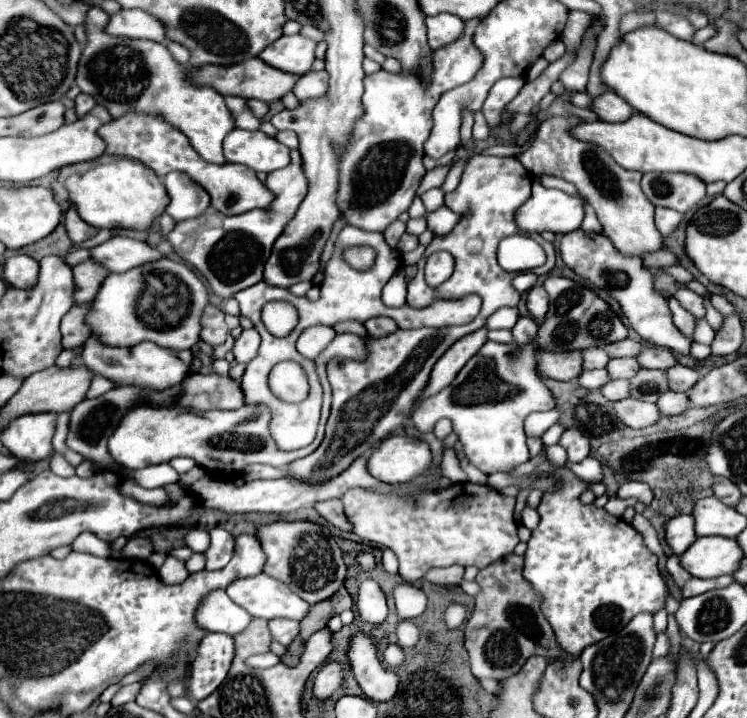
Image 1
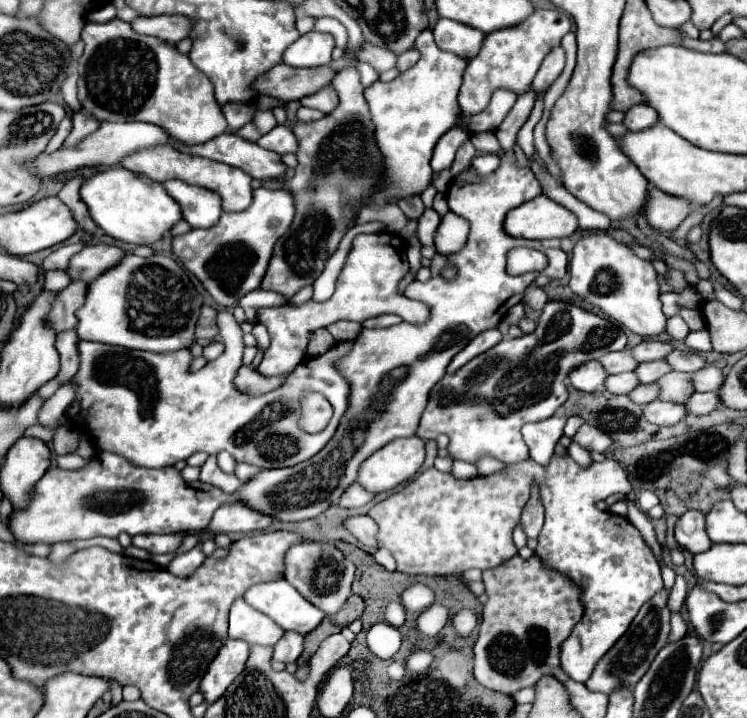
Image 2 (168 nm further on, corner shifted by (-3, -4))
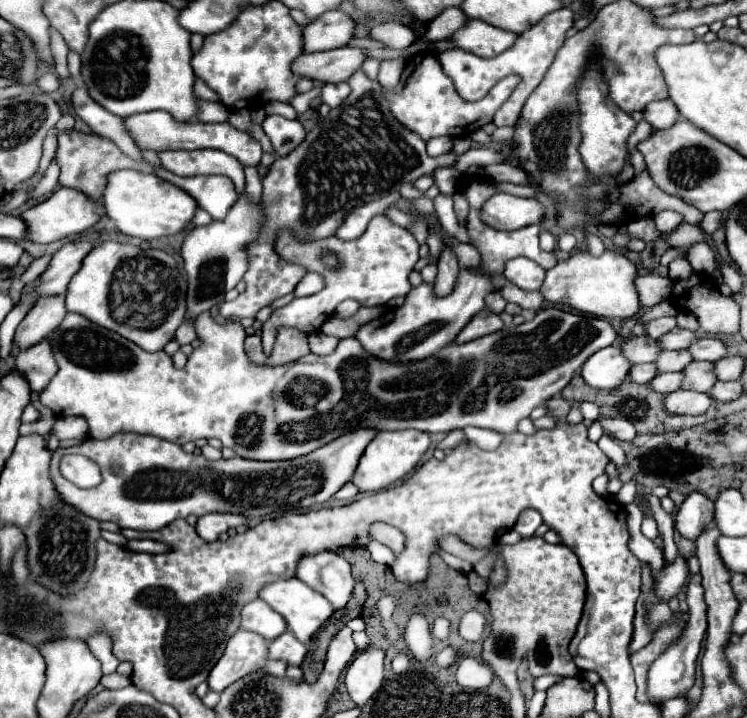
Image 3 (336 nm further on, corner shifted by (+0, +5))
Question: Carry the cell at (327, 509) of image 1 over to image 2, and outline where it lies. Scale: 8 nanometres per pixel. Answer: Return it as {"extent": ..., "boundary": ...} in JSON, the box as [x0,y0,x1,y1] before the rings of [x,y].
{"extent":[343,515,377,547],"boundary":[[[353,515],[347,517],[343,521],[343,527],[365,547],[377,547],[375,541],[375,533],[377,533],[377,525],[369,519],[369,515]]]}

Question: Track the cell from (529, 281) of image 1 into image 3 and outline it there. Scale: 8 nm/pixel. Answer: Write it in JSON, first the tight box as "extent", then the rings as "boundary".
{"extent":[540,250,642,322],"boundary":[[[606,250],[596,258],[590,252],[576,252],[574,256],[560,260],[554,268],[546,270],[540,294],[547,302],[566,304],[580,314],[621,322],[630,316],[636,316],[642,308],[634,290],[634,278],[636,264],[632,264],[624,254]]]}

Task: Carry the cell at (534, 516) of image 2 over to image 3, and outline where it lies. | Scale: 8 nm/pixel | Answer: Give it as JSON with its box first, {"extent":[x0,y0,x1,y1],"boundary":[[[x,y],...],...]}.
{"extent":[514,510,544,538],"boundary":[[[524,510],[524,512],[520,514],[514,530],[516,530],[522,538],[528,538],[528,536],[532,536],[532,534],[536,532],[536,528],[538,528],[542,522],[544,522],[544,520],[542,520],[540,512],[536,512],[536,510]]]}

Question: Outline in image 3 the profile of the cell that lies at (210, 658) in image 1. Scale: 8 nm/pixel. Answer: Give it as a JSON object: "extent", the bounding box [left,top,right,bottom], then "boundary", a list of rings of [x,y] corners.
{"extent":[208,630,268,692],"boundary":[[[238,630],[226,646],[224,656],[212,668],[208,676],[208,686],[214,692],[222,692],[236,680],[254,674],[264,668],[268,658],[268,640],[260,634]]]}

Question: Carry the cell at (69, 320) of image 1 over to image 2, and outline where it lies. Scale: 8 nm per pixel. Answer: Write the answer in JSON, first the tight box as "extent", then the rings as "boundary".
{"extent":[57,329,79,383],"boundary":[[[75,329],[63,331],[57,335],[57,351],[61,355],[61,371],[59,371],[59,379],[61,383],[65,383],[67,379],[71,379],[77,371],[79,371],[79,349],[77,349],[79,337],[75,333]]]}

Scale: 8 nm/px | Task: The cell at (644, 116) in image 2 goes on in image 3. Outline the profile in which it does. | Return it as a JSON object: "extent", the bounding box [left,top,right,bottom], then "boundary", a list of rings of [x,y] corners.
{"extent":[644,100,680,130],"boundary":[[[658,100],[648,104],[648,108],[644,108],[644,118],[650,126],[664,130],[674,126],[680,120],[680,112],[676,108],[676,104],[672,104],[672,100]]]}

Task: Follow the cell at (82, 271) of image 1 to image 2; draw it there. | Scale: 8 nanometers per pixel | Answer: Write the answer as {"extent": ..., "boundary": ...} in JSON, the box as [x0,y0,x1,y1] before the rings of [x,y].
{"extent":[49,281,87,333],"boundary":[[[73,281],[69,287],[61,289],[61,293],[57,295],[53,309],[49,313],[51,327],[57,333],[77,327],[77,315],[75,313],[85,303],[85,295],[87,295],[87,283],[85,281]]]}

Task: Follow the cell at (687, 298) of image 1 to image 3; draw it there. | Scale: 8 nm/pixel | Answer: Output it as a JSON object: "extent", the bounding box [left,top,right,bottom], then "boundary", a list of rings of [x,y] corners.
{"extent":[634,274,672,306],"boundary":[[[638,274],[634,278],[634,286],[640,298],[642,306],[654,306],[662,300],[666,300],[670,296],[670,288],[672,288],[672,280],[670,278],[662,278],[658,274]]]}

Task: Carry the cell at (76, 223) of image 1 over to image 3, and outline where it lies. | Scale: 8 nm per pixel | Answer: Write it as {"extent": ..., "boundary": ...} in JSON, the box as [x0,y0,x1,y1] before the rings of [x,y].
{"extent":[56,128,154,200],"boundary":[[[74,128],[60,132],[60,136],[58,136],[56,162],[60,166],[60,176],[58,176],[60,186],[82,190],[88,196],[92,196],[94,200],[100,200],[102,198],[102,192],[106,188],[108,174],[112,174],[116,170],[132,168],[132,170],[138,170],[138,172],[144,172],[144,174],[154,174],[154,168],[152,166],[148,166],[146,162],[132,160],[112,140],[102,138],[98,134],[84,134],[84,132],[78,132]]]}

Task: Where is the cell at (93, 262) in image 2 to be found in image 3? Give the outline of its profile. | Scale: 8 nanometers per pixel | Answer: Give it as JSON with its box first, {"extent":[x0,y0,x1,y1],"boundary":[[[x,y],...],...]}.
{"extent":[34,242,94,302],"boundary":[[[74,242],[74,244],[66,244],[64,248],[60,248],[52,256],[46,272],[40,276],[40,286],[36,288],[34,302],[42,296],[64,294],[68,288],[68,282],[80,270],[82,260],[92,250],[92,246],[94,244],[90,244],[90,242]]]}

